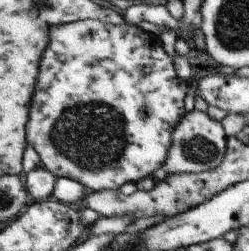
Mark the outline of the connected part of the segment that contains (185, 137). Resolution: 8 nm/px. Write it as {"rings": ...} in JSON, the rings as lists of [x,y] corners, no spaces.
{"rings":[[[188,111],[174,129],[172,147],[163,168],[169,174],[194,174],[220,167],[228,147],[229,135],[221,121],[212,119],[206,111]]]}

